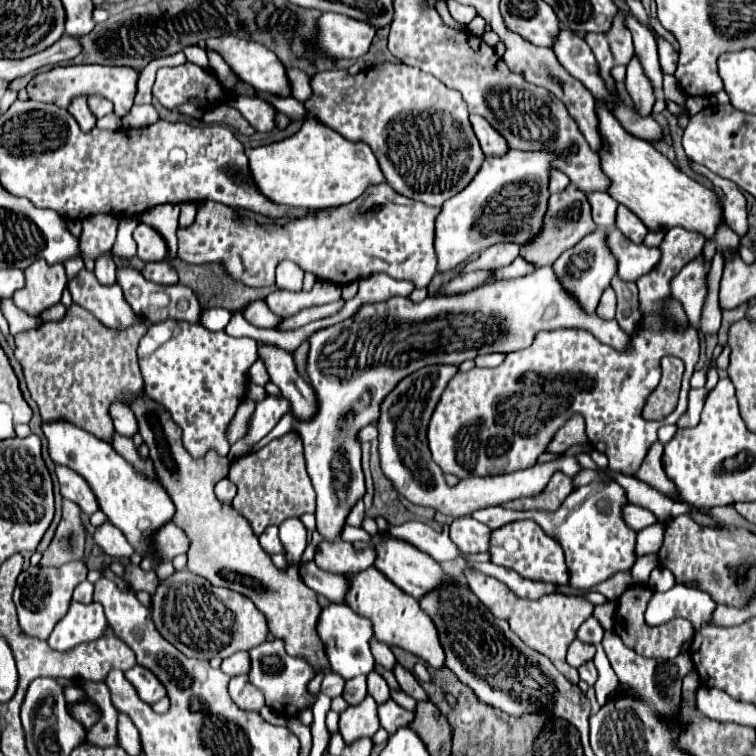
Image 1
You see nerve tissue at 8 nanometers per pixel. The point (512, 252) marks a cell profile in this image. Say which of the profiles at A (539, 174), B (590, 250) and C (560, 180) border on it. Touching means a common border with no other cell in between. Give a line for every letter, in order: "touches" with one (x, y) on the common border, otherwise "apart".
A: touches (499, 243)
B: apart
C: apart

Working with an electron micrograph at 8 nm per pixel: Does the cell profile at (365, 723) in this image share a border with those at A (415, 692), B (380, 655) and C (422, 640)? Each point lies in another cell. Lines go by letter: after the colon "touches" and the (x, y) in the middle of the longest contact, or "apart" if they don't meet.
A: apart
B: apart
C: apart

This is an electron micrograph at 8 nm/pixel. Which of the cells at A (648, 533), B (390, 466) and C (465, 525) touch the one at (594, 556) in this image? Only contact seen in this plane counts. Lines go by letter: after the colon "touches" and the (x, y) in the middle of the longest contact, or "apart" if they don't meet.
A: touches (635, 545)
B: touches (486, 507)
C: touches (480, 521)

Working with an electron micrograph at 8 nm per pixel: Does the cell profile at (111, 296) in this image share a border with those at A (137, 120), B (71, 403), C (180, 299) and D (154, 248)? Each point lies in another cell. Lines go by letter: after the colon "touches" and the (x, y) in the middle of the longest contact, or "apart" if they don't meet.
A: apart
B: touches (100, 321)
C: touches (128, 302)
D: apart

